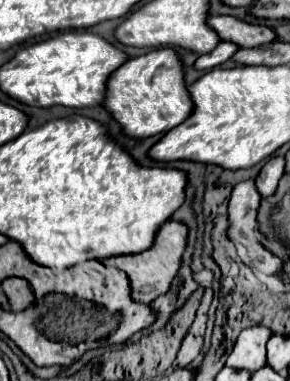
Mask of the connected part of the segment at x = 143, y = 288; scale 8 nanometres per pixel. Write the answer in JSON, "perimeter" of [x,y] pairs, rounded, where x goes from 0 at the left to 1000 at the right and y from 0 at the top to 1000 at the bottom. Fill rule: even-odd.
{"perimeter":[[[576,580],[548,596],[548,606],[534,612],[528,643],[507,659],[466,664],[466,669],[376,675],[376,680],[355,680],[348,690],[390,696],[390,701],[431,711],[445,748],[452,748],[452,785],[466,795],[521,795],[528,785],[541,785],[548,774],[569,774],[583,764],[590,738],[548,738],[548,732],[562,732],[562,722],[576,722],[576,727],[610,722],[617,696],[624,696],[624,669],[638,659],[638,638],[645,638],[645,596],[631,585],[610,585],[610,580]],[[562,706],[576,706],[576,711],[562,711]]]}

